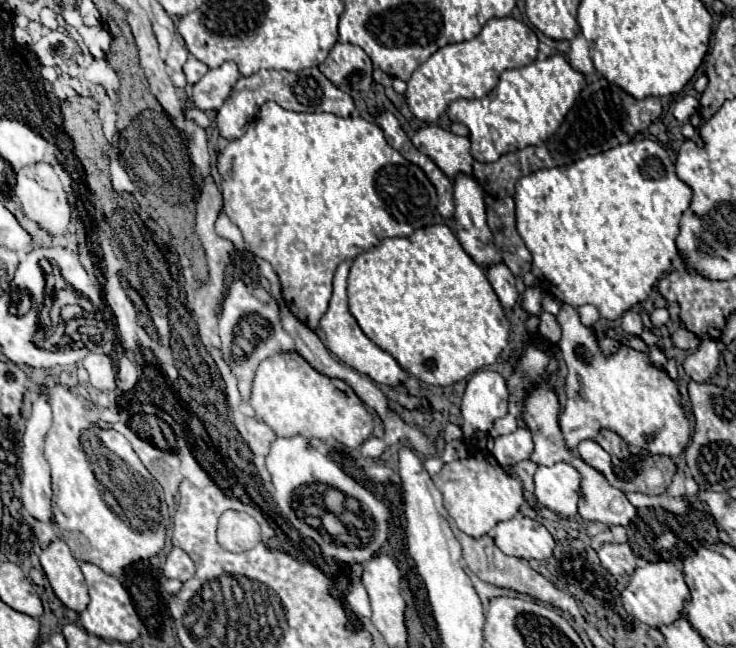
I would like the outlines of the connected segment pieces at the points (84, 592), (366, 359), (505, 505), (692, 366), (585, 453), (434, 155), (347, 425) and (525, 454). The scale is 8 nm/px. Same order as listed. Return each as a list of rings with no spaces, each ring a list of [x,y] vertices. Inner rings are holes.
[[[62,538],[50,542],[40,554],[40,564],[64,606],[82,612],[88,606],[90,596],[78,560],[72,556],[68,544]]]
[[[344,260],[340,266],[338,266],[338,270],[336,270],[336,274],[334,274],[334,294],[332,294],[332,298],[330,298],[330,304],[328,304],[328,310],[326,310],[326,314],[320,318],[320,330],[324,332],[324,336],[326,336],[326,346],[328,346],[328,350],[338,358],[338,360],[342,360],[344,364],[348,364],[348,366],[352,366],[354,370],[358,370],[360,374],[366,374],[366,376],[370,376],[374,382],[378,382],[378,384],[390,384],[390,386],[394,386],[394,384],[398,384],[398,382],[404,382],[406,380],[406,372],[398,366],[398,362],[388,354],[388,352],[384,352],[380,346],[376,346],[364,332],[362,332],[362,328],[358,326],[358,322],[356,322],[356,318],[350,314],[350,310],[348,310],[348,298],[346,298],[346,278],[348,278],[348,270],[350,270],[350,266],[352,266],[352,262],[350,260]]]
[[[478,450],[478,456],[468,456],[462,460],[452,460],[442,466],[442,470],[432,478],[436,488],[444,496],[444,508],[454,518],[458,528],[468,536],[480,538],[488,534],[498,522],[510,520],[518,514],[520,500],[524,500],[524,492],[518,480],[504,472],[504,468],[486,456],[490,452]]]
[[[704,340],[696,352],[686,356],[682,366],[684,366],[684,372],[692,380],[706,382],[718,370],[718,358],[720,358],[718,342],[716,340]]]
[[[582,440],[576,450],[584,462],[600,470],[608,480],[616,482],[616,476],[612,474],[612,466],[610,466],[610,454],[596,440]]]
[[[424,126],[416,130],[412,136],[412,144],[426,156],[430,156],[440,170],[454,180],[456,174],[466,172],[472,174],[472,154],[470,154],[470,140],[464,136],[456,136],[450,130],[440,126]]]
[[[280,352],[260,362],[254,376],[250,406],[280,438],[334,438],[348,448],[358,448],[374,430],[374,418],[354,390],[346,382],[314,370],[298,352]]]
[[[518,428],[512,434],[506,436],[498,436],[494,440],[494,448],[492,454],[496,456],[496,460],[500,464],[516,464],[520,460],[530,458],[532,454],[532,436],[528,434],[526,428]]]

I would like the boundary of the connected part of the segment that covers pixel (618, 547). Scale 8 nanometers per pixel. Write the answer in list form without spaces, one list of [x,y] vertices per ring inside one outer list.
[[[606,542],[600,546],[598,556],[602,566],[612,574],[632,574],[632,570],[638,566],[638,558],[628,544]]]

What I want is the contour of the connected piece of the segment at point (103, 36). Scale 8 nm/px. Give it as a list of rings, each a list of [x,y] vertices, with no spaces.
[[[81,21],[81,31],[77,32],[82,38],[84,45],[87,46],[89,53],[91,48],[103,48],[104,52],[109,51],[112,36],[101,24],[87,27]]]

